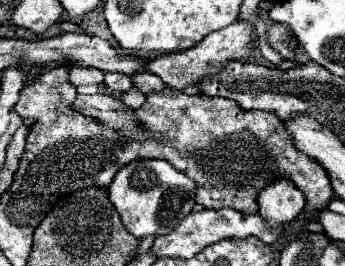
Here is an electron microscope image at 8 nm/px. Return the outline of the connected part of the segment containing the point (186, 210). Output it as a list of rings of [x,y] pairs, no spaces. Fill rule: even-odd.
[[[136,159],[124,165],[112,179],[108,195],[126,229],[136,237],[168,235],[184,215],[192,213],[196,183],[164,159]]]

